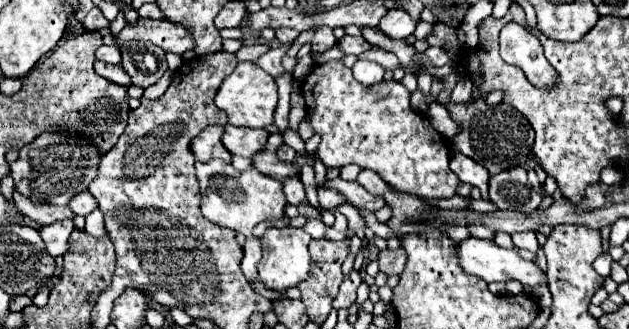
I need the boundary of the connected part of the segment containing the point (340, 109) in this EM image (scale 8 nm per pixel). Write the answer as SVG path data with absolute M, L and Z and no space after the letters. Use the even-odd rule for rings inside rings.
M328 61L328 63L316 65L310 71L310 75L302 81L302 95L308 107L306 121L322 137L316 149L316 157L326 167L340 169L344 165L354 163L360 169L376 171L388 185L418 197L454 197L456 195L456 185L460 183L460 179L448 167L450 147L444 141L444 137L430 125L426 115L412 111L410 93L402 83L384 81L384 83L366 87L352 77L352 71L342 61Z

